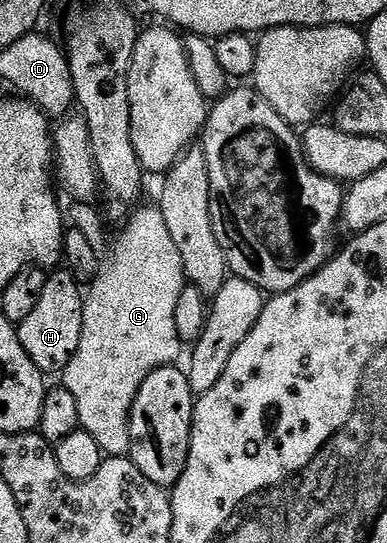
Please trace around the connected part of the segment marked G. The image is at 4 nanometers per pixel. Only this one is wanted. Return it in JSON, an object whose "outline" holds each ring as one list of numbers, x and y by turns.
{"outline":[[73,203,67,211,72,226,87,233,87,241,100,253,100,263,96,277,87,287,83,333,79,349,65,366,63,386,71,389,75,397,80,430,91,433,109,457,128,456,129,414,139,385,155,369,177,361,183,350,175,333,175,304,187,285,183,257,179,257,179,245,167,230,160,206,140,207,124,220,125,228,106,251,109,239,96,206]]}

